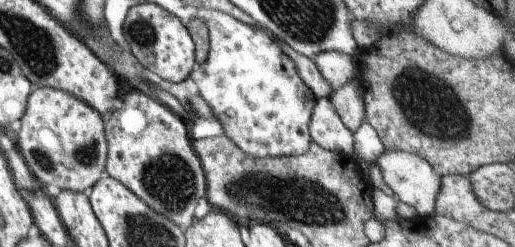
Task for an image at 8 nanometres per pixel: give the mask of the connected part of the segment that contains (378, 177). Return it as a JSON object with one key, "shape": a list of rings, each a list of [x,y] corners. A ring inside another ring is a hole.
{"shape":[[[383,150],[381,158],[369,168],[369,178],[374,188],[385,192],[387,196],[395,196],[398,202],[415,208],[418,215],[435,215],[437,194],[441,188],[441,176],[432,168],[432,165],[415,153],[401,152],[401,150]]]}

